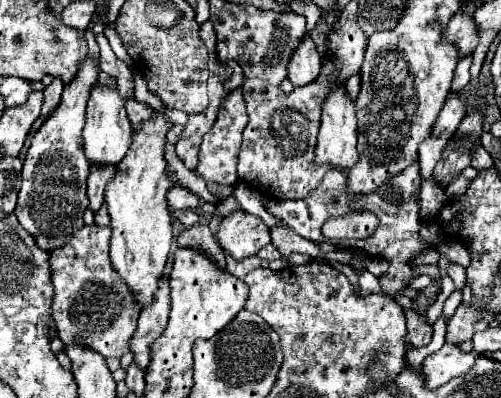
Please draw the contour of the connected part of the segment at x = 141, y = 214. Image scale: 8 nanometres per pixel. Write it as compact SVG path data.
M156 112L154 118L140 126L132 136L132 146L126 158L116 166L114 182L106 186L106 206L110 214L110 260L118 276L130 288L134 302L142 308L154 302L162 270L172 244L172 218L166 204L166 192L172 188L172 178L166 170L164 144L172 122Z

